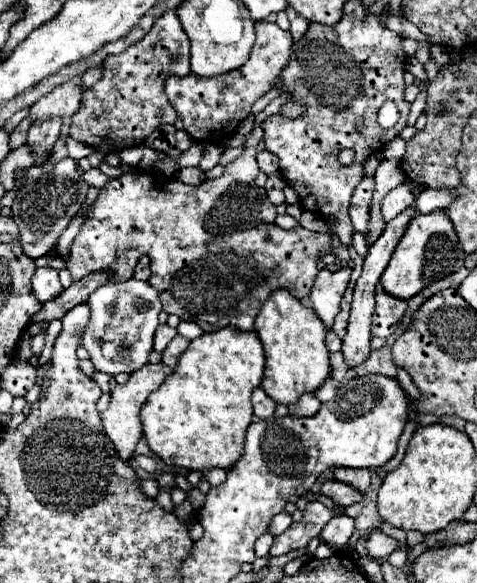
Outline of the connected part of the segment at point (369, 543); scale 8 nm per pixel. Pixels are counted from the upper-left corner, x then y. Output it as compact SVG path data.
M372 532L366 540L366 554L376 560L386 560L396 548L398 548L398 542L382 532Z

